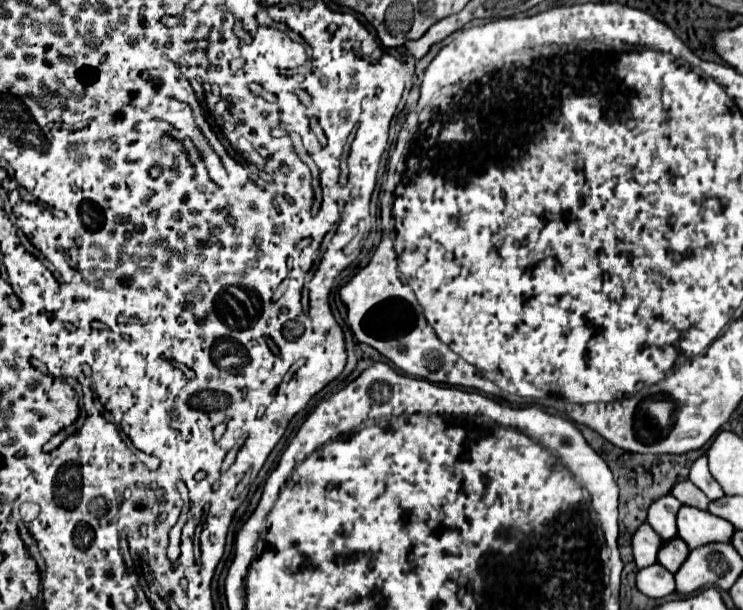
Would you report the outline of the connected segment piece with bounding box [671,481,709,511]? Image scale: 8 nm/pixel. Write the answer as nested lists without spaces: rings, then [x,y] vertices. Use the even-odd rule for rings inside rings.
[[[681,481],[673,487],[671,491],[673,497],[677,497],[681,501],[681,505],[689,505],[689,507],[697,507],[701,511],[707,511],[709,507],[709,499],[705,495],[701,495],[701,491],[691,483],[691,481]]]

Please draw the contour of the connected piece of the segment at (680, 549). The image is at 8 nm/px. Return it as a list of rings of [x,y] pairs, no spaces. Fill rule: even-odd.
[[[671,539],[671,543],[663,543],[663,547],[659,549],[659,559],[657,561],[667,571],[675,573],[685,563],[687,555],[689,555],[689,547],[681,539]]]

